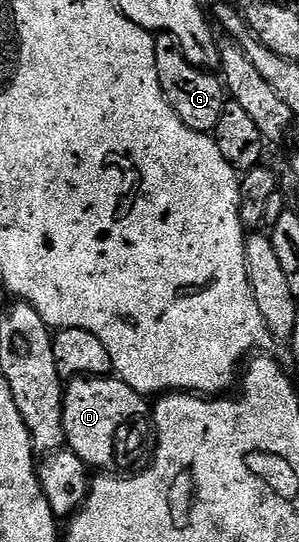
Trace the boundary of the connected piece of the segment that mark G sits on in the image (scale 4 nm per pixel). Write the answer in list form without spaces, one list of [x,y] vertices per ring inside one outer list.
[[[160,34],[156,38],[156,67],[158,80],[164,93],[164,99],[174,108],[174,112],[190,128],[200,134],[215,131],[218,116],[222,116],[222,108],[226,101],[224,83],[215,73],[199,70],[180,50],[180,45],[169,34]]]

